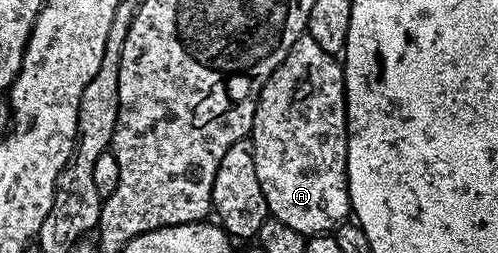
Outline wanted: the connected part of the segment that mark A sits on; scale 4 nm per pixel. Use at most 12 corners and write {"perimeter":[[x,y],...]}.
{"perimeter":[[305,33],[249,138],[270,218],[352,214],[345,67]]}

